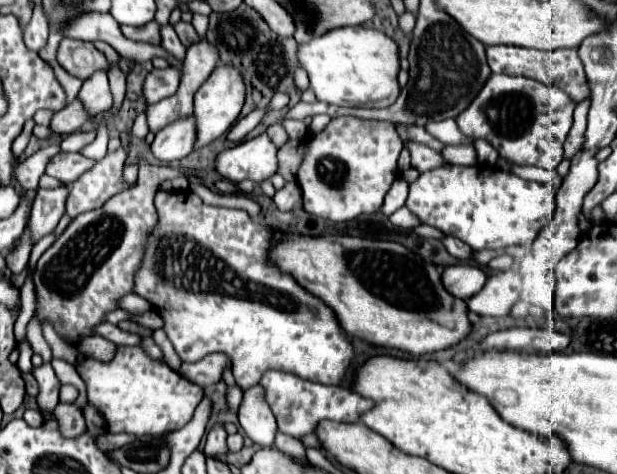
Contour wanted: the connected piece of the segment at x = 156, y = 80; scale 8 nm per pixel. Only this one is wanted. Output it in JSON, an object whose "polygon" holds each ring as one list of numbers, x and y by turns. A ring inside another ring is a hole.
{"polygon":[[167,67,167,69,153,69,143,85,143,95,147,103,157,103,165,97,171,97,181,83,181,69]]}

